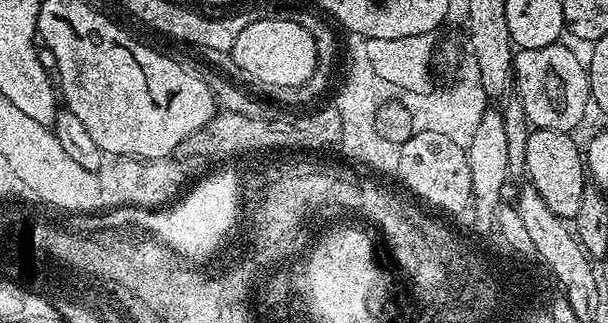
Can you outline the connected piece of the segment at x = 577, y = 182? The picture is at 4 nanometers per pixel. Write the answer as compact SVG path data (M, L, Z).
M534 128L527 142L526 176L529 183L550 213L563 222L573 221L588 182L583 149L573 138L569 132Z

